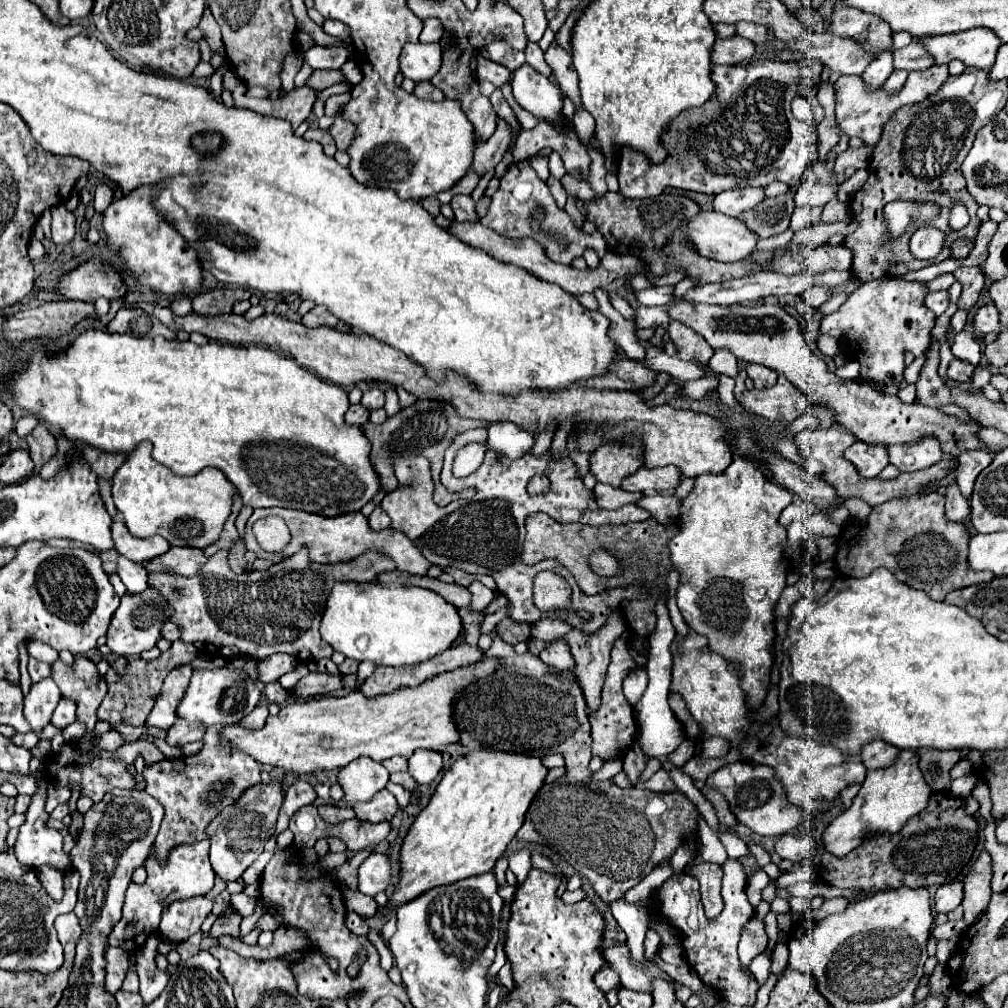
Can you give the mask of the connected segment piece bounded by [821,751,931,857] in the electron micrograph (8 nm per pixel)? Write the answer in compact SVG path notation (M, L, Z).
M899 751L893 765L885 769L867 771L867 777L853 805L847 811L843 811L837 819L833 819L831 825L823 831L821 835L823 849L835 857L843 857L855 847L859 847L867 833L899 831L899 827L903 827L903 823L907 823L909 817L917 815L919 811L923 811L923 807L927 807L929 795L931 795L931 789L927 787L923 773L919 771L917 751Z

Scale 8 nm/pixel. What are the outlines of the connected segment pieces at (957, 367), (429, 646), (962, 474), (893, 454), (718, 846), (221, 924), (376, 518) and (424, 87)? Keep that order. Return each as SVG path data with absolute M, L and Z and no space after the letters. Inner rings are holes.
M953 359L949 363L949 369L947 369L947 375L951 381L957 381L957 383L969 383L971 377L973 377L973 371L975 367L971 363L965 363L965 361L959 361L959 359Z
M343 581L335 583L331 589L319 633L335 651L359 663L373 661L377 665L405 667L427 661L449 649L461 629L457 609L435 591L407 583Z
M965 451L963 455L959 455L959 469L955 471L955 479L967 501L971 499L977 475L991 463L991 459L993 457L987 451Z
M925 437L917 443L907 443L907 445L891 445L887 447L887 451L889 451L889 463L895 465L901 473L927 469L939 463L943 455L939 441L933 437Z
M699 813L699 855L695 857L693 865L701 865L701 863L719 863L723 865L727 861L727 853L723 843L719 841L719 837L715 835L715 831L707 825L707 821L703 819L703 815Z
M233 915L233 917L221 917L219 921L215 921L215 925L211 927L209 935L219 941L219 937L223 935L229 935L233 939L239 939L239 923L241 923L241 917L239 915Z
M377 507L377 509L369 515L369 525L373 527L373 531L383 531L383 529L389 529L391 519L389 519L389 515L387 515L381 507Z
M423 81L423 83L417 83L415 89L413 89L415 97L419 99L431 99L431 101L443 101L443 93L439 93L439 89L435 89L429 81Z

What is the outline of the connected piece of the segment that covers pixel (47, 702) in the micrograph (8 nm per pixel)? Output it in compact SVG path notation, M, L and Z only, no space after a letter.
M43 679L39 683L35 683L29 691L29 695L25 697L25 719L29 721L33 733L39 737L41 729L49 723L53 709L57 707L61 699L61 691L55 685L53 679Z

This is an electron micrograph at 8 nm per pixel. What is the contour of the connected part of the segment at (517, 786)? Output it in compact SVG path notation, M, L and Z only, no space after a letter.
M473 751L457 759L441 777L427 807L409 827L399 853L399 881L387 905L377 907L377 915L395 913L397 907L433 887L491 871L523 825L525 811L543 785L545 775L547 769L541 765L541 759L521 753Z

